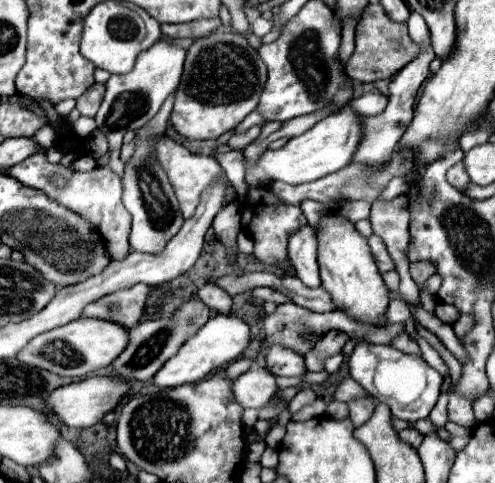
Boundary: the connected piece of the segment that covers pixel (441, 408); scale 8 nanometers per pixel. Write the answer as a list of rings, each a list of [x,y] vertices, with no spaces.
[[[444,392],[444,394],[440,394],[436,406],[434,406],[432,412],[430,412],[430,420],[432,420],[432,424],[434,424],[436,428],[442,428],[442,426],[448,422],[448,418],[446,418],[446,402],[448,402],[448,394]]]

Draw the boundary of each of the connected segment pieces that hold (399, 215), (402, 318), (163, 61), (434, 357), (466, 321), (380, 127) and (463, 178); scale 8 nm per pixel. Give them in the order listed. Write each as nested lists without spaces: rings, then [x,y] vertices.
[[[396,196],[392,202],[374,202],[370,222],[374,234],[384,240],[386,250],[396,264],[396,272],[400,274],[400,296],[404,296],[408,306],[416,308],[420,304],[418,286],[410,276],[410,260],[406,256],[410,242],[410,214],[406,210],[406,198]]]
[[[391,299],[386,311],[386,322],[383,326],[387,326],[395,323],[407,323],[412,320],[409,307],[405,302]]]
[[[160,38],[152,48],[148,48],[138,56],[136,66],[128,74],[110,76],[110,80],[106,82],[106,98],[96,114],[98,130],[106,136],[110,146],[110,158],[120,158],[120,146],[124,134],[136,132],[144,124],[148,124],[160,110],[162,102],[176,90],[182,76],[184,56],[186,56],[184,48]]]
[[[416,334],[416,342],[420,344],[420,348],[422,348],[422,356],[424,356],[424,360],[428,362],[428,364],[432,364],[432,368],[436,368],[440,374],[442,374],[442,378],[448,378],[448,366],[446,366],[446,362],[442,360],[442,356],[438,354],[438,350],[434,350],[430,344],[428,344],[428,340],[424,340],[420,334]]]
[[[464,316],[464,318],[458,318],[458,320],[456,320],[456,324],[454,324],[454,332],[456,332],[458,338],[462,338],[462,336],[466,336],[466,332],[472,330],[472,326],[474,326],[474,318]]]
[[[412,12],[410,18],[408,18],[408,30],[410,30],[410,36],[422,46],[420,50],[420,56],[416,56],[416,60],[412,60],[410,64],[406,64],[390,82],[390,94],[388,94],[388,106],[384,108],[382,114],[376,114],[376,116],[360,116],[360,122],[362,122],[362,140],[356,148],[356,156],[352,158],[352,164],[362,164],[366,168],[380,168],[382,164],[386,164],[398,144],[398,140],[402,138],[406,126],[410,124],[412,120],[412,108],[414,108],[414,102],[416,102],[416,94],[418,94],[418,88],[422,86],[422,82],[428,78],[430,70],[428,70],[428,64],[434,60],[434,52],[432,52],[432,46],[430,46],[430,40],[428,40],[428,26],[424,24],[424,18],[418,14],[418,12]]]
[[[462,162],[454,164],[454,166],[448,170],[448,182],[450,182],[456,190],[460,190],[460,192],[466,190],[466,186],[470,184],[470,180],[468,180],[468,176],[466,176],[466,172],[464,172],[464,164],[462,164]]]

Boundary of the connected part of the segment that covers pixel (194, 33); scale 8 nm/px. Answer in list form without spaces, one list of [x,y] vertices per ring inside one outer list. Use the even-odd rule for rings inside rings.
[[[210,18],[210,20],[196,20],[188,24],[162,24],[162,34],[170,38],[202,38],[210,34],[212,30],[220,28],[220,18]]]

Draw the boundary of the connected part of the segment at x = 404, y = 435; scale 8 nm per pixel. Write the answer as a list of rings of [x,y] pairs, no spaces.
[[[414,428],[400,430],[400,432],[398,432],[398,436],[400,436],[400,440],[402,440],[402,442],[410,444],[412,448],[418,448],[418,446],[422,444],[422,440],[424,440],[424,436],[422,436],[418,430],[414,430]]]

